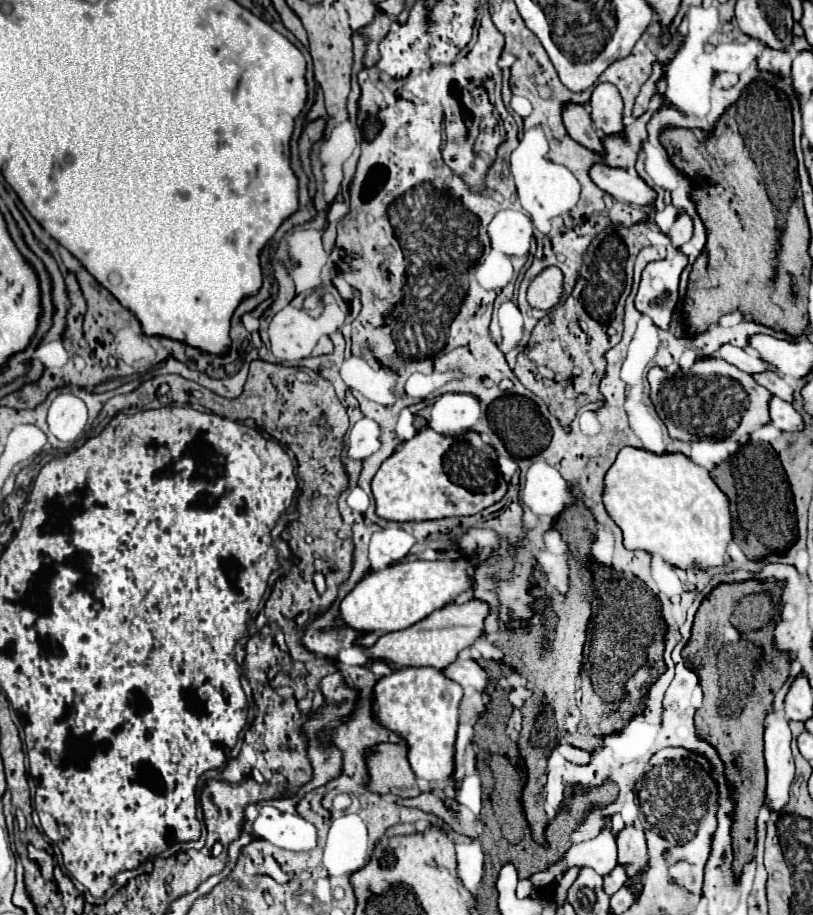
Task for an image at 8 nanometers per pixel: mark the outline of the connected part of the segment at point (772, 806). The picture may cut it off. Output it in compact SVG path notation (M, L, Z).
M769 715L765 725L765 763L767 763L767 799L769 811L781 813L789 801L789 787L795 777L791 755L791 729L783 715Z

